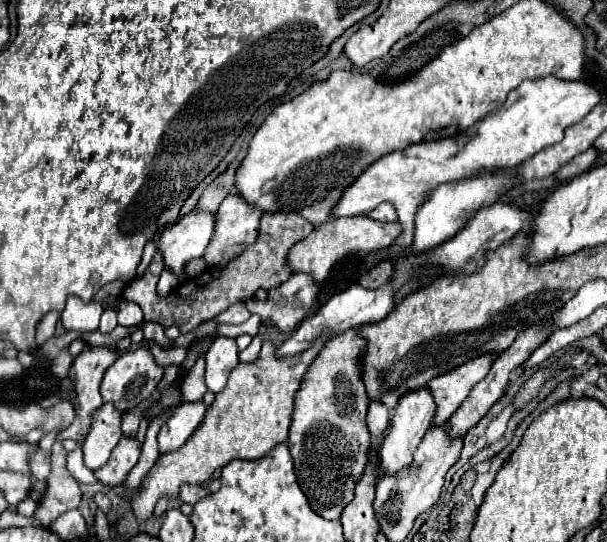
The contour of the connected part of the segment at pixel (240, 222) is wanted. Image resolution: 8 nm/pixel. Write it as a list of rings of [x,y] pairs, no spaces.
[[[230,193],[218,207],[216,211],[216,219],[214,219],[214,237],[208,243],[202,261],[206,263],[208,269],[212,267],[226,267],[232,259],[236,259],[236,255],[240,255],[244,251],[244,247],[252,245],[256,241],[258,235],[258,221],[260,221],[262,211],[256,207],[248,207],[248,203],[244,199],[240,199],[238,195]]]

